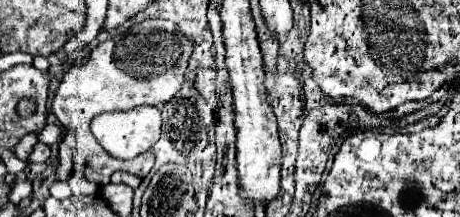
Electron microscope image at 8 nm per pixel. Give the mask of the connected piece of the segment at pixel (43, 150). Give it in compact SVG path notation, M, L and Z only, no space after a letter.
M36 143L34 151L30 155L30 161L32 163L44 163L44 161L48 161L48 157L50 157L50 147L44 143Z

